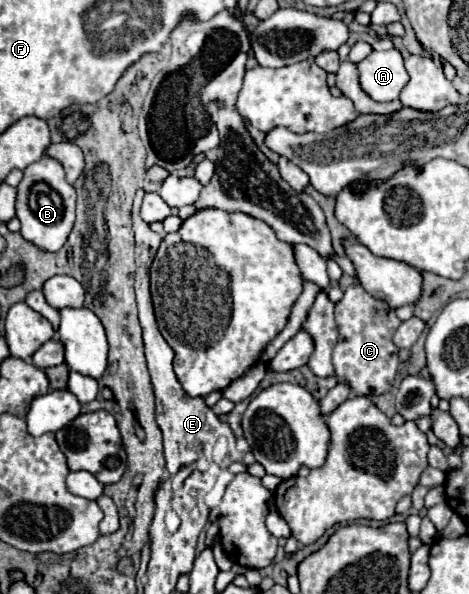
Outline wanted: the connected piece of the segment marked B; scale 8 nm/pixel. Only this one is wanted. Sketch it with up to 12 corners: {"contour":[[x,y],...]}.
{"contour":[[54,158],[24,170],[24,240],[58,252],[74,228],[74,188]]}

